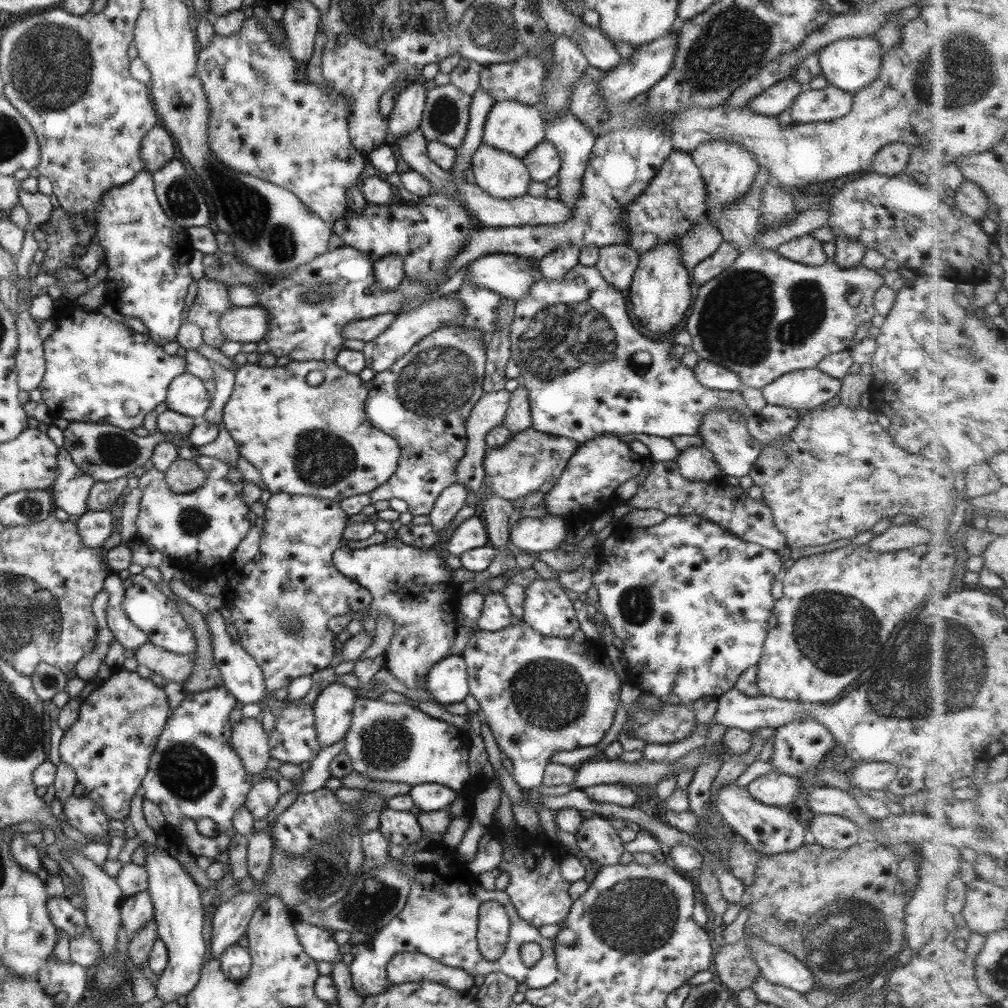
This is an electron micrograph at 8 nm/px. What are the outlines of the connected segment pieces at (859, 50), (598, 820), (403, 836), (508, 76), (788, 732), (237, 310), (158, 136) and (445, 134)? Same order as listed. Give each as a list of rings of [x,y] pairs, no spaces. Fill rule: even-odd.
[[[852,37],[831,42],[817,52],[817,58],[821,76],[827,81],[826,84],[853,95],[879,76],[882,53],[879,52],[879,44],[875,38]]]
[[[603,816],[582,819],[578,830],[574,832],[575,846],[601,867],[617,864],[619,856],[624,852],[617,831],[611,827],[609,819]]]
[[[383,808],[379,813],[378,831],[389,844],[400,844],[403,848],[407,848],[421,838],[421,829],[416,816],[409,811]]]
[[[533,54],[505,64],[483,65],[479,72],[479,89],[491,96],[493,103],[511,100],[538,106],[541,102],[545,72],[543,62]]]
[[[796,718],[775,728],[775,735],[771,737],[773,754],[769,761],[776,767],[773,771],[798,779],[805,772],[816,772],[817,767],[821,766],[819,759],[835,745],[834,743],[832,734],[814,718]],[[791,736],[823,736],[823,738],[821,740],[793,740]]]
[[[232,307],[225,310],[217,324],[227,341],[259,342],[268,331],[267,313],[264,308]]]
[[[151,127],[139,143],[140,159],[143,161],[144,170],[153,173],[173,159],[173,146],[171,135],[163,127]]]
[[[450,83],[445,86],[435,86],[425,93],[424,110],[420,119],[418,129],[427,142],[440,142],[457,152],[465,136],[468,125],[470,96],[465,96]]]

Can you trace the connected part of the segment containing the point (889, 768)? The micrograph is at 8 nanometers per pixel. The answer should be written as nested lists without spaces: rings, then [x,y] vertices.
[[[875,760],[863,761],[851,771],[851,784],[864,793],[868,790],[885,790],[894,779],[897,767],[894,764],[880,763]]]

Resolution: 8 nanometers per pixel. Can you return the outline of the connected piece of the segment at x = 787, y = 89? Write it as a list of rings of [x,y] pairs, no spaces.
[[[781,80],[766,88],[761,94],[751,99],[743,109],[757,112],[761,116],[777,117],[781,112],[791,107],[793,100],[799,96],[804,86],[793,80]]]

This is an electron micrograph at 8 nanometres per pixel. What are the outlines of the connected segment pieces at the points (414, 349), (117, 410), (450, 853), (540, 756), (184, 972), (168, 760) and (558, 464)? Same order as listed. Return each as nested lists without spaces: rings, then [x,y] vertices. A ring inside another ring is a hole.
[[[447,325],[421,338],[387,370],[374,373],[372,387],[368,389],[365,399],[365,414],[373,428],[396,440],[400,455],[395,472],[381,486],[367,494],[349,496],[338,501],[347,518],[360,513],[367,504],[391,498],[403,500],[407,505],[407,512],[413,517],[425,516],[431,512],[434,500],[441,490],[456,482],[455,471],[459,460],[463,458],[467,442],[464,421],[483,395],[487,342],[482,338],[484,334],[477,329]]]
[[[73,312],[64,315],[60,313],[55,317],[55,330],[47,337],[42,339],[42,347],[45,361],[45,372],[39,383],[38,390],[41,393],[42,403],[47,407],[50,416],[59,424],[68,422],[80,422],[81,424],[108,423],[113,427],[123,430],[129,430],[141,426],[143,418],[151,412],[158,404],[165,400],[166,392],[171,380],[178,374],[184,372],[185,363],[182,357],[178,355],[167,355],[158,344],[155,344],[148,335],[140,334],[129,330],[126,326],[111,321],[100,312],[82,313]]]
[[[444,850],[442,855],[428,863],[413,863],[413,855],[403,856],[400,860],[405,866],[414,866],[414,877],[402,910],[386,925],[383,925],[370,938],[368,945],[355,940],[351,945],[352,961],[349,972],[353,990],[357,995],[373,997],[390,987],[391,981],[386,976],[386,964],[392,956],[404,952],[420,952],[451,968],[460,968],[469,976],[485,976],[499,972],[507,978],[525,984],[529,990],[545,988],[555,980],[557,974],[552,939],[539,935],[537,928],[518,917],[505,891],[497,889],[488,891],[476,884],[466,863],[454,857],[454,850]],[[482,902],[498,902],[508,914],[508,942],[503,954],[494,961],[485,960],[478,951],[476,943],[476,924],[478,908]],[[533,942],[539,945],[542,955],[533,966],[526,967],[520,959],[519,947],[523,943]]]
[[[520,620],[519,623],[513,625],[513,627],[505,627],[495,632],[475,629],[474,634],[469,636],[460,656],[466,665],[468,693],[477,701],[485,717],[485,722],[492,732],[497,748],[502,755],[505,755],[511,760],[513,769],[511,775],[521,789],[534,789],[542,781],[542,771],[545,765],[550,762],[550,756],[553,756],[554,752],[575,750],[597,744],[597,742],[603,738],[609,726],[611,726],[615,708],[617,708],[617,704],[620,704],[619,688],[623,682],[615,675],[612,665],[606,656],[605,647],[603,647],[601,643],[591,641],[590,639],[585,639],[582,643],[574,643],[571,637],[563,639],[555,636],[541,636],[534,630],[531,630],[528,624]]]
[[[144,844],[146,853],[143,868],[148,874],[148,895],[153,907],[157,936],[165,945],[168,961],[155,983],[156,998],[164,1004],[173,1003],[179,995],[189,995],[195,988],[205,960],[205,942],[201,935],[203,910],[199,903],[197,884],[184,868],[166,851],[154,850],[154,844]]]
[[[213,687],[206,691],[186,693],[179,705],[171,710],[157,742],[150,754],[147,772],[141,781],[140,793],[144,799],[153,802],[162,812],[165,824],[173,828],[183,845],[194,857],[203,856],[214,862],[223,858],[229,842],[233,838],[232,816],[244,806],[247,793],[254,780],[246,774],[238,754],[231,748],[232,723],[229,712],[233,710],[236,698],[225,687]],[[209,818],[217,832],[207,837],[197,831],[197,820]]]
[[[529,427],[512,434],[505,444],[487,448],[482,460],[486,474],[482,481],[480,502],[485,495],[497,495],[509,501],[519,499],[537,491],[545,482],[556,480],[578,445],[567,437],[543,434]]]

